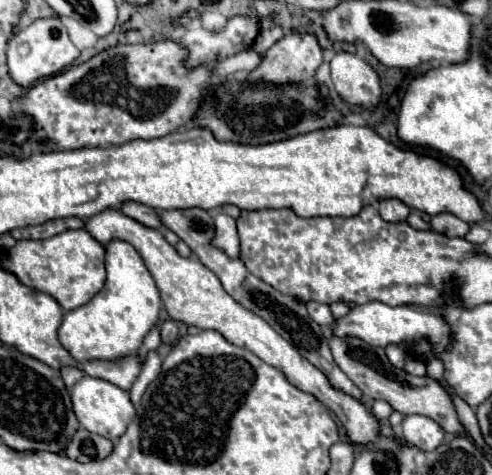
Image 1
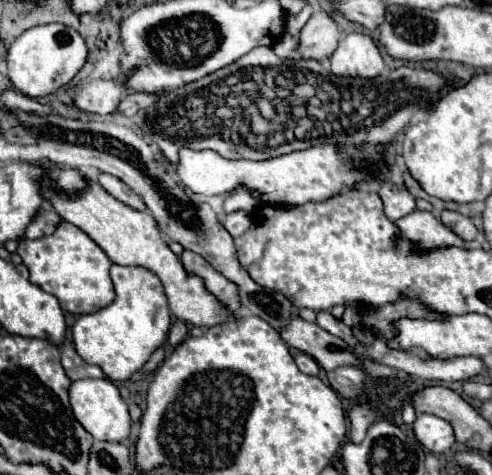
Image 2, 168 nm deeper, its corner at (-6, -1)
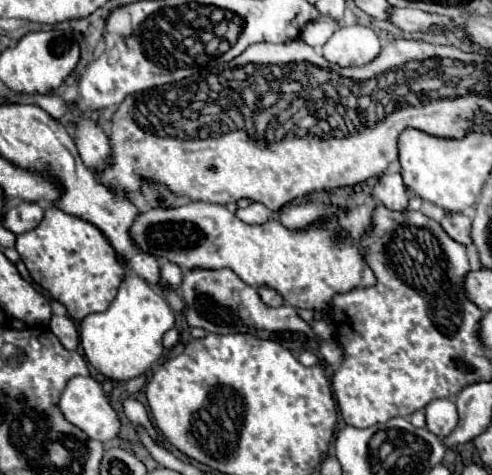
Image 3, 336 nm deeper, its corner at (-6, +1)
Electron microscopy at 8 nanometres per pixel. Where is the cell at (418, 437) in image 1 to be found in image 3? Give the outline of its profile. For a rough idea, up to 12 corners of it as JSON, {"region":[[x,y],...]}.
{"region":[[435,399],[425,407],[427,429],[447,437],[457,427],[451,399]]}

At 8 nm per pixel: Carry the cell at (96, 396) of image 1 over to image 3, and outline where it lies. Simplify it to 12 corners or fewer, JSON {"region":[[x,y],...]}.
{"region":[[91,375],[73,377],[59,399],[69,423],[91,439],[121,431],[115,407]]}

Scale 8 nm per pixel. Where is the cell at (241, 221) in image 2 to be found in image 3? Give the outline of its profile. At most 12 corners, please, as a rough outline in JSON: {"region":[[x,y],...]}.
{"region":[[251,203],[235,213],[243,223],[265,223],[273,211]]}

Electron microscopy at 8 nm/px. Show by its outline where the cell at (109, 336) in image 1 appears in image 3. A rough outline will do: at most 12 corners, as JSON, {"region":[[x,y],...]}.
{"region":[[125,275],[111,307],[81,321],[87,361],[113,381],[163,355],[175,317]]}

